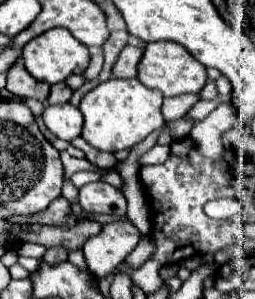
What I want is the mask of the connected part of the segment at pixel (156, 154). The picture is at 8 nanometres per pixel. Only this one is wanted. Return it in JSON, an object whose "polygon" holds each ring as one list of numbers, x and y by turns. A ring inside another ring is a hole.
{"polygon":[[156,144,150,152,146,152,142,158,140,158,140,164,146,166,146,164,160,164,166,160,166,156,170,154,170,148,168,146,160,146]]}

